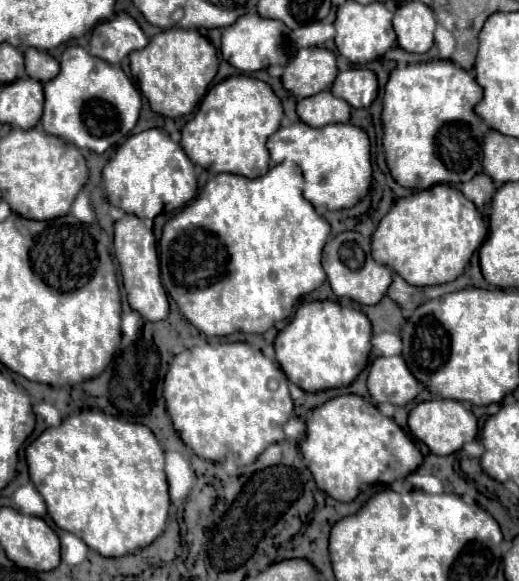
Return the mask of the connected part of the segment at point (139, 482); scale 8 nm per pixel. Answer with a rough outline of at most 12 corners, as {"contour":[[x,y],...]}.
{"contour":[[82,411],[26,449],[52,521],[104,557],[166,527],[164,451]]}

